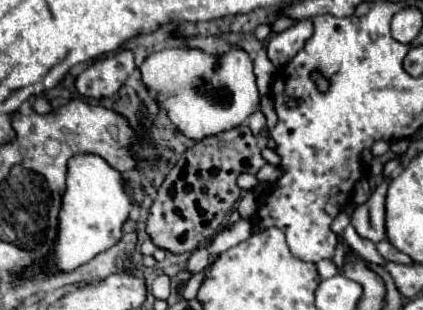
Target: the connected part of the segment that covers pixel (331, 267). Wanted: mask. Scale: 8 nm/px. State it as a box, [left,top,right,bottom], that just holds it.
[317,259,339,279]

